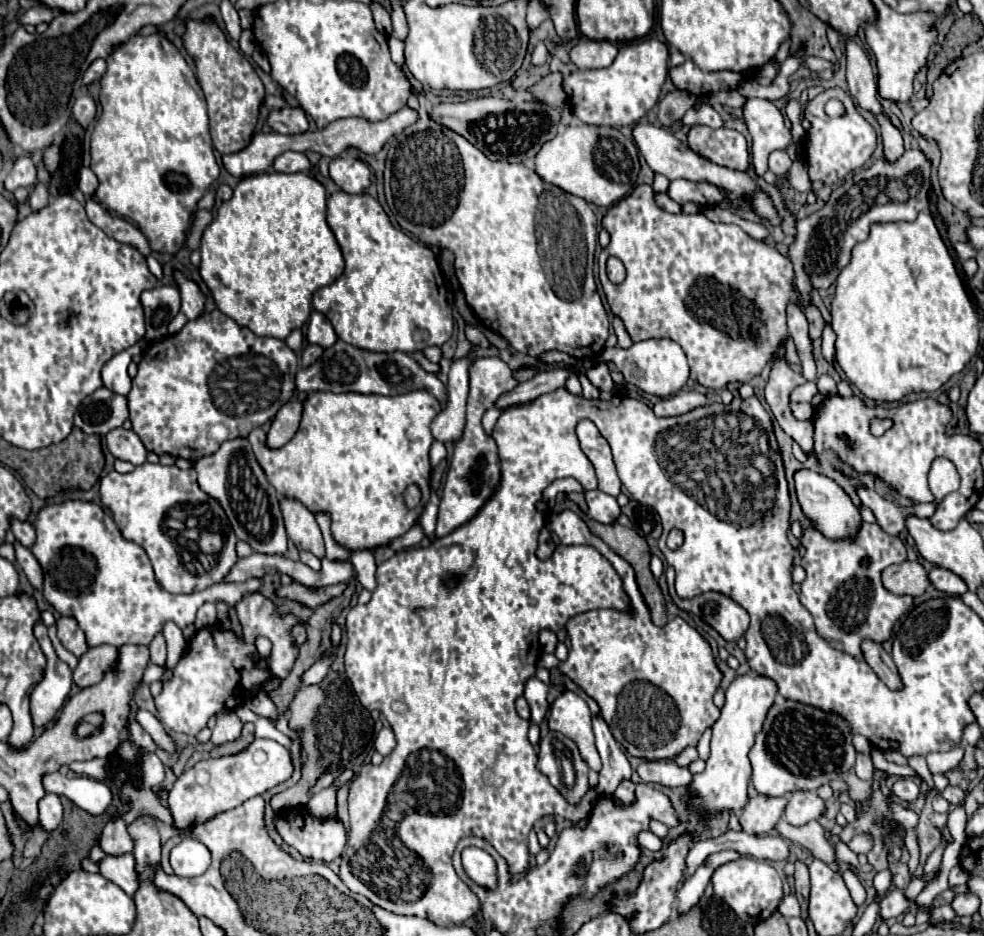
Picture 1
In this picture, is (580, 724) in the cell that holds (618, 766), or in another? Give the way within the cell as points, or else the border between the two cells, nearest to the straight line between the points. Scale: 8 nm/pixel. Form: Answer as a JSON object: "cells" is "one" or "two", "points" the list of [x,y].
{"cells":"two","points":[[592,716],[592,729],[594,732],[594,739],[596,740],[596,747],[599,751],[602,760],[602,770],[599,773]]}

